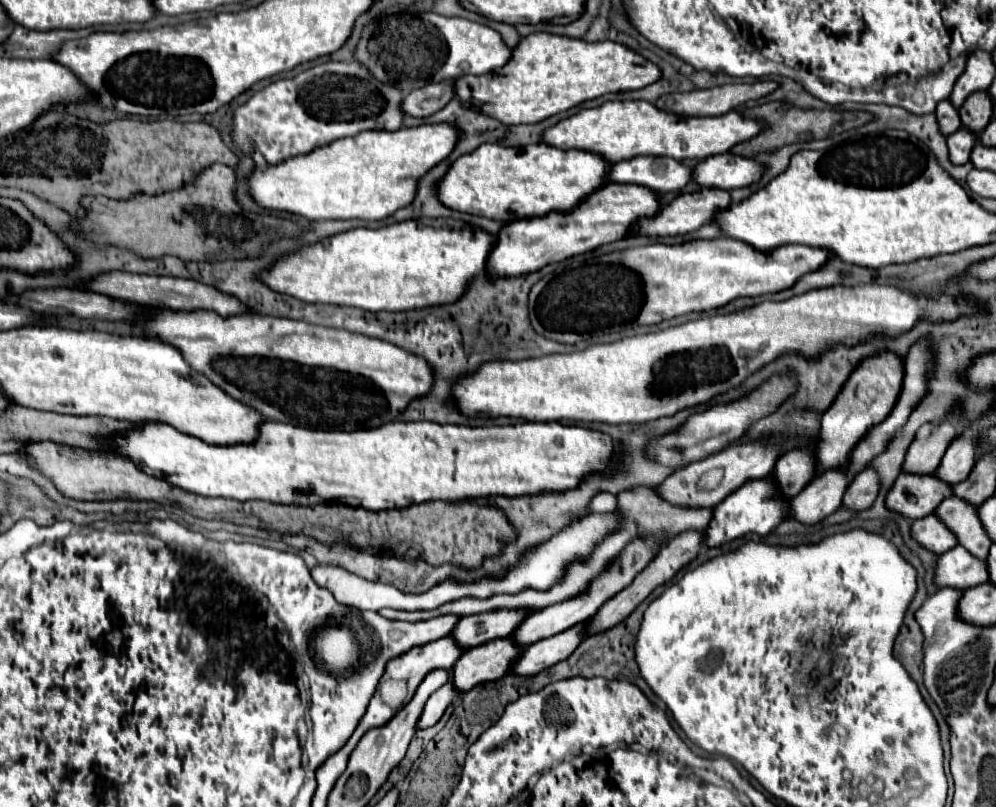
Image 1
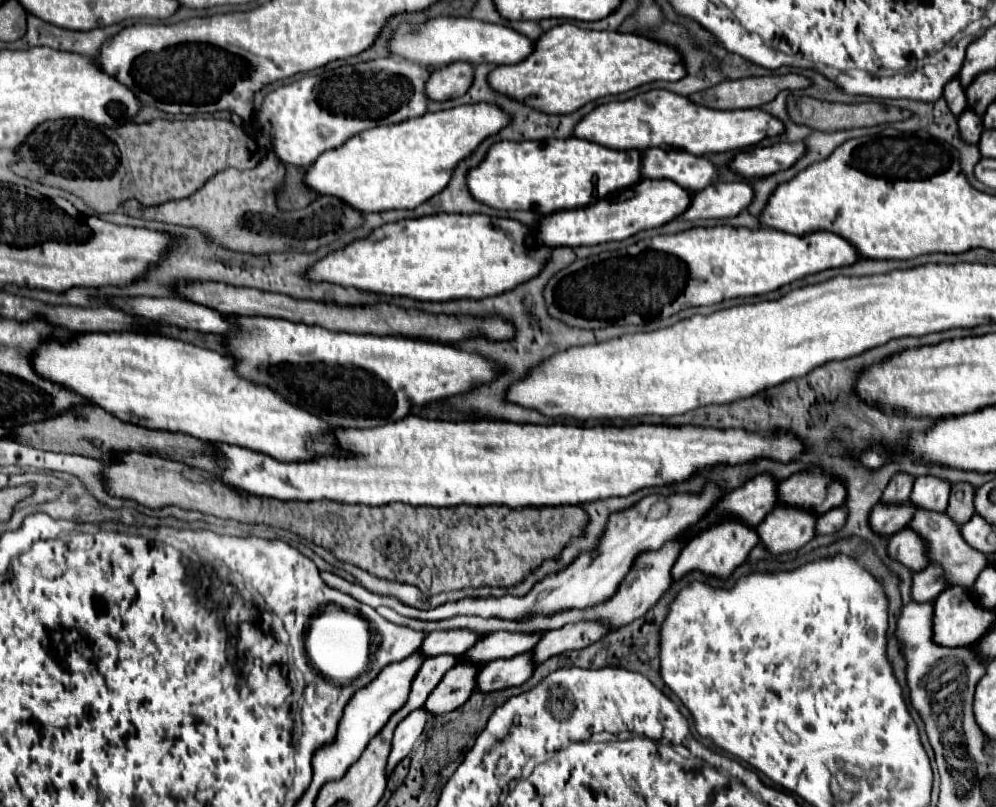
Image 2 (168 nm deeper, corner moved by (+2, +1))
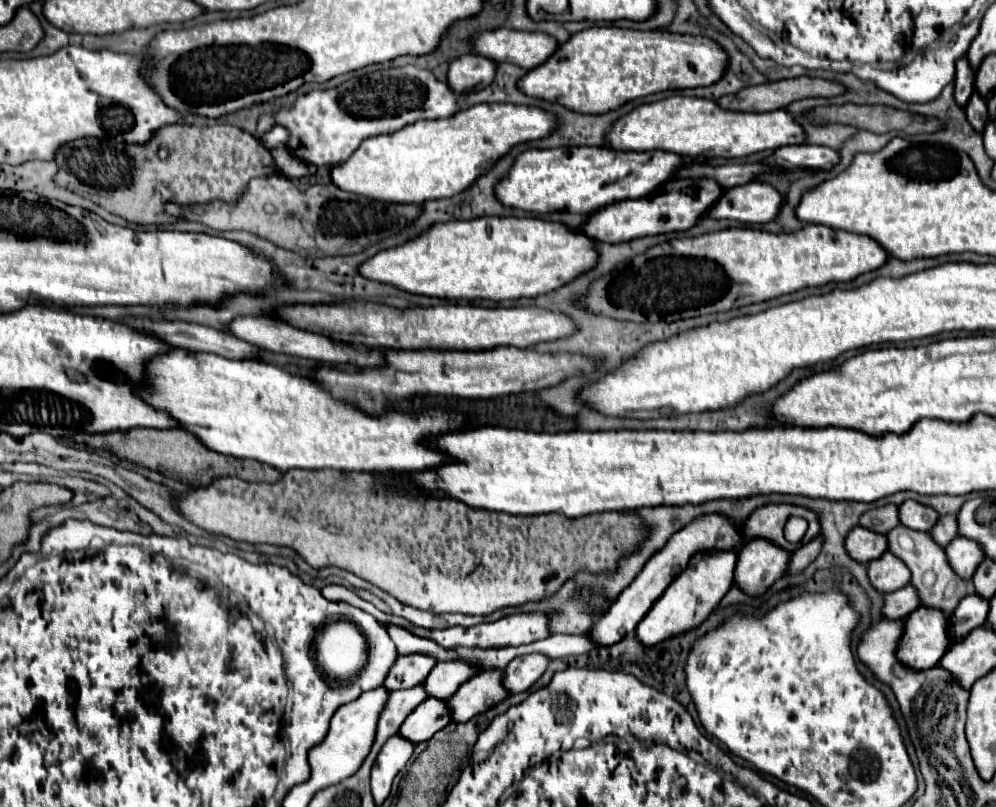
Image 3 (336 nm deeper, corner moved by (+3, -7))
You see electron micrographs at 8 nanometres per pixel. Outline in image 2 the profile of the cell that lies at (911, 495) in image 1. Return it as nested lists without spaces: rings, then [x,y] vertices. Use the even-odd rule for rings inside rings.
[[[878,503],[876,509],[872,509],[868,523],[876,535],[880,533],[880,537],[890,537],[908,525],[908,517],[912,517],[914,511],[912,505],[904,505],[904,509],[888,509],[888,505]]]

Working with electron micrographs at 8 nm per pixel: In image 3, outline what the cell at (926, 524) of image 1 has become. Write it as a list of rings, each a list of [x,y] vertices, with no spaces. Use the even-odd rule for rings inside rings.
[[[885,551],[883,557],[871,561],[869,579],[879,591],[891,593],[909,585],[911,571],[903,565],[903,561],[899,561],[899,557]]]

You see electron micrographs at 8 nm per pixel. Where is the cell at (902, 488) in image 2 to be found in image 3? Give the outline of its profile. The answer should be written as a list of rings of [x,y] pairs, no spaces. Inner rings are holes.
[[[883,505],[877,509],[871,509],[861,515],[859,525],[877,531],[877,533],[889,533],[893,527],[899,525],[899,507],[897,505]]]

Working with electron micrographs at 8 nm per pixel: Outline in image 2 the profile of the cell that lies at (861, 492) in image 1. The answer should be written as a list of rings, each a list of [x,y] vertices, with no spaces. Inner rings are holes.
[[[844,507],[832,509],[824,513],[824,517],[816,519],[816,535],[832,535],[844,525]]]

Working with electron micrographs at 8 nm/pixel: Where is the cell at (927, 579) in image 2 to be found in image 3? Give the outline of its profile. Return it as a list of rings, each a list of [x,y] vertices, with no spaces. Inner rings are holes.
[[[907,585],[905,589],[885,595],[883,615],[887,619],[903,619],[907,617],[907,613],[911,613],[911,609],[917,609],[917,607],[919,607],[919,593],[915,593],[915,589]]]

